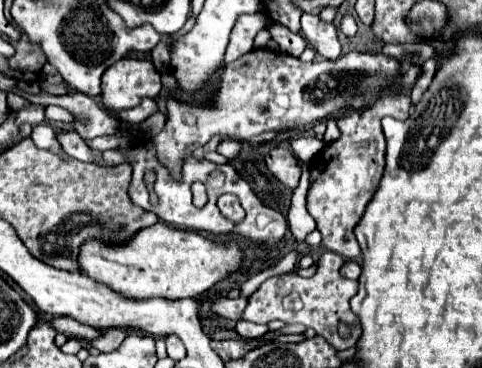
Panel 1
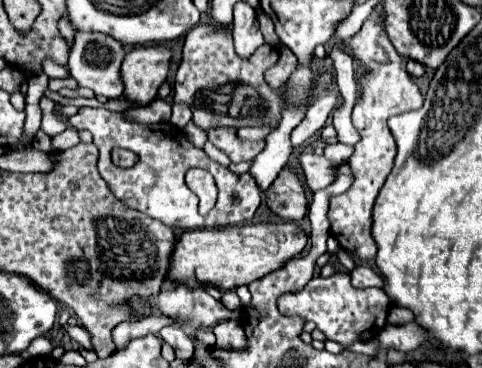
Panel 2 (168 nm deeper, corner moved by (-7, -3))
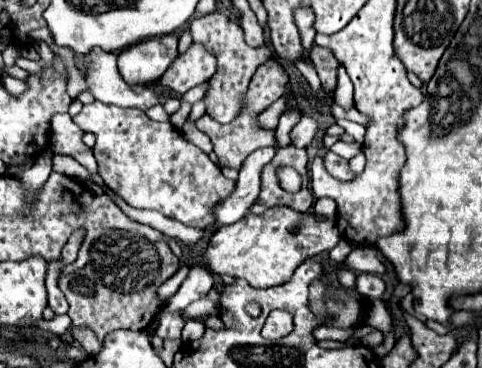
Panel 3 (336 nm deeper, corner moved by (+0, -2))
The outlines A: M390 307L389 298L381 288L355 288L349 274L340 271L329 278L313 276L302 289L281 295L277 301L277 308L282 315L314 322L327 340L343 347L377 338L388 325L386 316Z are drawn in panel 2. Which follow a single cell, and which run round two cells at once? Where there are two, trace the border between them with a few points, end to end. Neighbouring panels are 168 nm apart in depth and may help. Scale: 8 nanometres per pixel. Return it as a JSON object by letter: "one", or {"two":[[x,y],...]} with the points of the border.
{"A":"one"}

